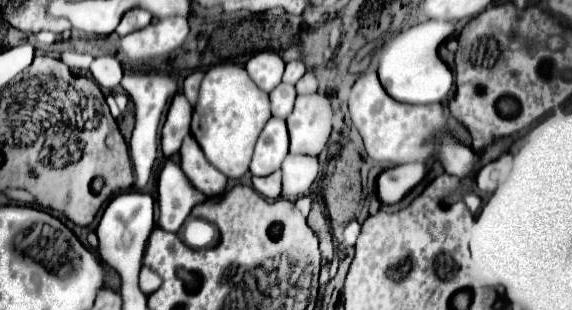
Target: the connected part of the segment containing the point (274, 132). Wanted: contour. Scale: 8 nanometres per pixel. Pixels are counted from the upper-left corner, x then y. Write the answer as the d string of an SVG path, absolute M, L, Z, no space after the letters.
M270 118L256 142L250 172L254 176L268 176L280 168L286 154L288 154L286 122L282 118Z

